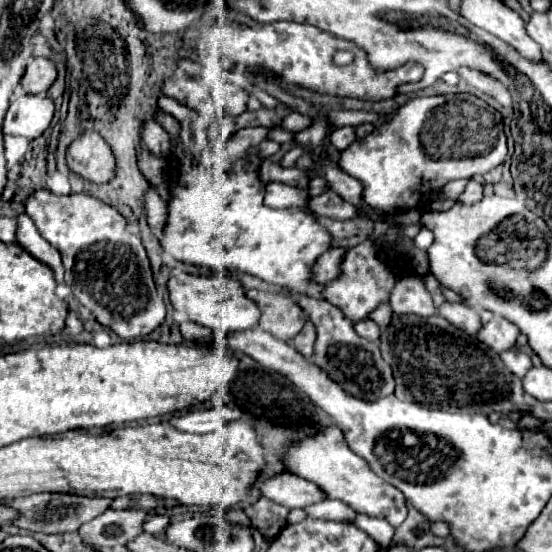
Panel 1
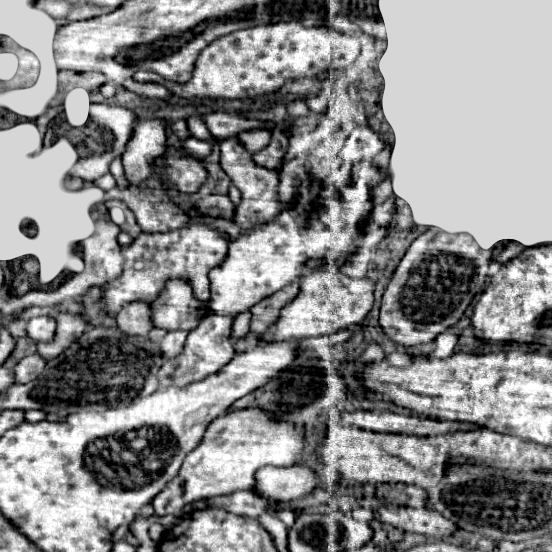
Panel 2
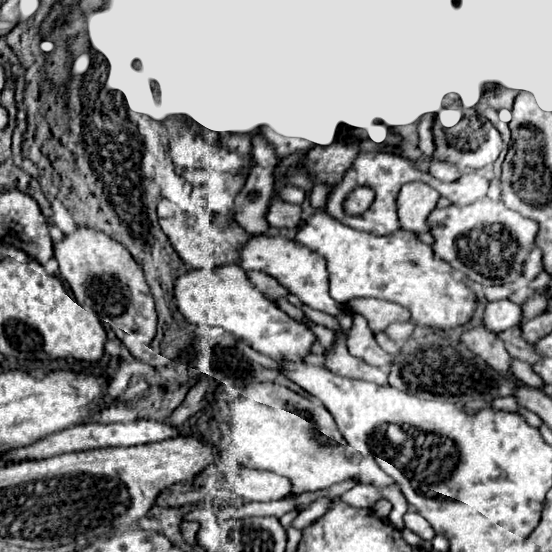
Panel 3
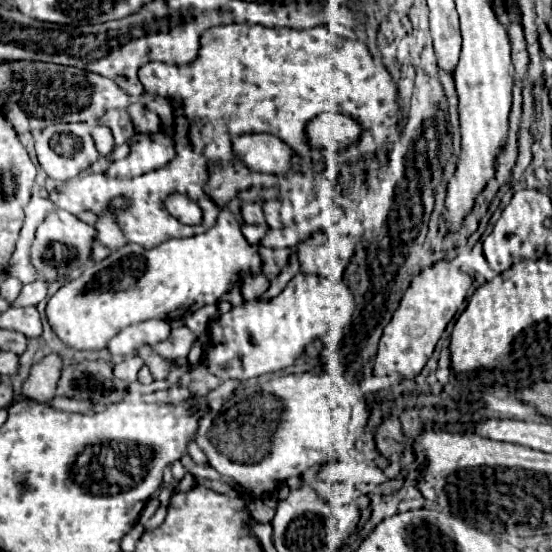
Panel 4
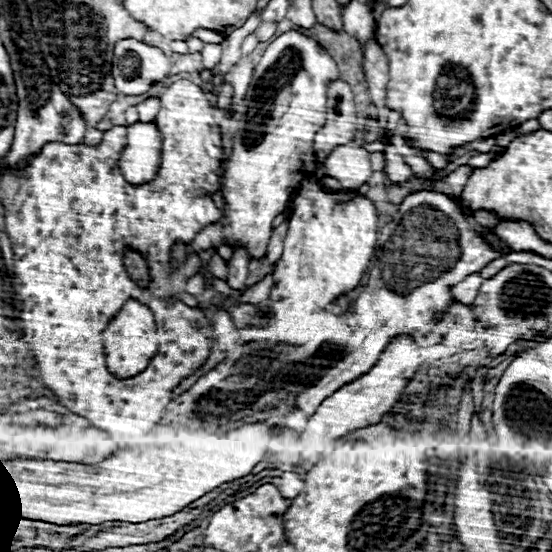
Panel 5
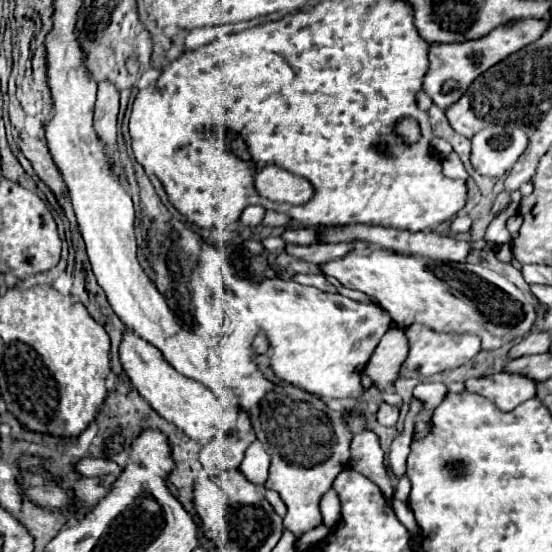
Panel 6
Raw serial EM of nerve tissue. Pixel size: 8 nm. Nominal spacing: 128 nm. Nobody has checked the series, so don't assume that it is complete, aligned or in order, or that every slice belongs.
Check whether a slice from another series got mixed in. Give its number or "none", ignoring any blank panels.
none

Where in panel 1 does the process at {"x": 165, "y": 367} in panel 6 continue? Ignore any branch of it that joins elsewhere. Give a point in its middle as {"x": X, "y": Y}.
{"x": 106, "y": 267}

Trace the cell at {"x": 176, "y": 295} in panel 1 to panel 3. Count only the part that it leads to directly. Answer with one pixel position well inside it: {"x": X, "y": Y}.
{"x": 225, "y": 296}

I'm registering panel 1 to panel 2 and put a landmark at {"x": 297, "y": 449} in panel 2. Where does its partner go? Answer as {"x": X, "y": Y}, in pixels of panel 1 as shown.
{"x": 254, "y": 449}

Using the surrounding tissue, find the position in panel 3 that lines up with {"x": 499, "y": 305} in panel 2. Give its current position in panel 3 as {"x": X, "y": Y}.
{"x": 65, "y": 313}

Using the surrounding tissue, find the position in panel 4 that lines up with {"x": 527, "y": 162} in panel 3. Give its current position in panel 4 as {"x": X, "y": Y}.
{"x": 11, "y": 170}

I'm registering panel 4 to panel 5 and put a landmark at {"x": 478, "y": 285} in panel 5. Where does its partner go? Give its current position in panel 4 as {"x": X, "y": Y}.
{"x": 291, "y": 486}

